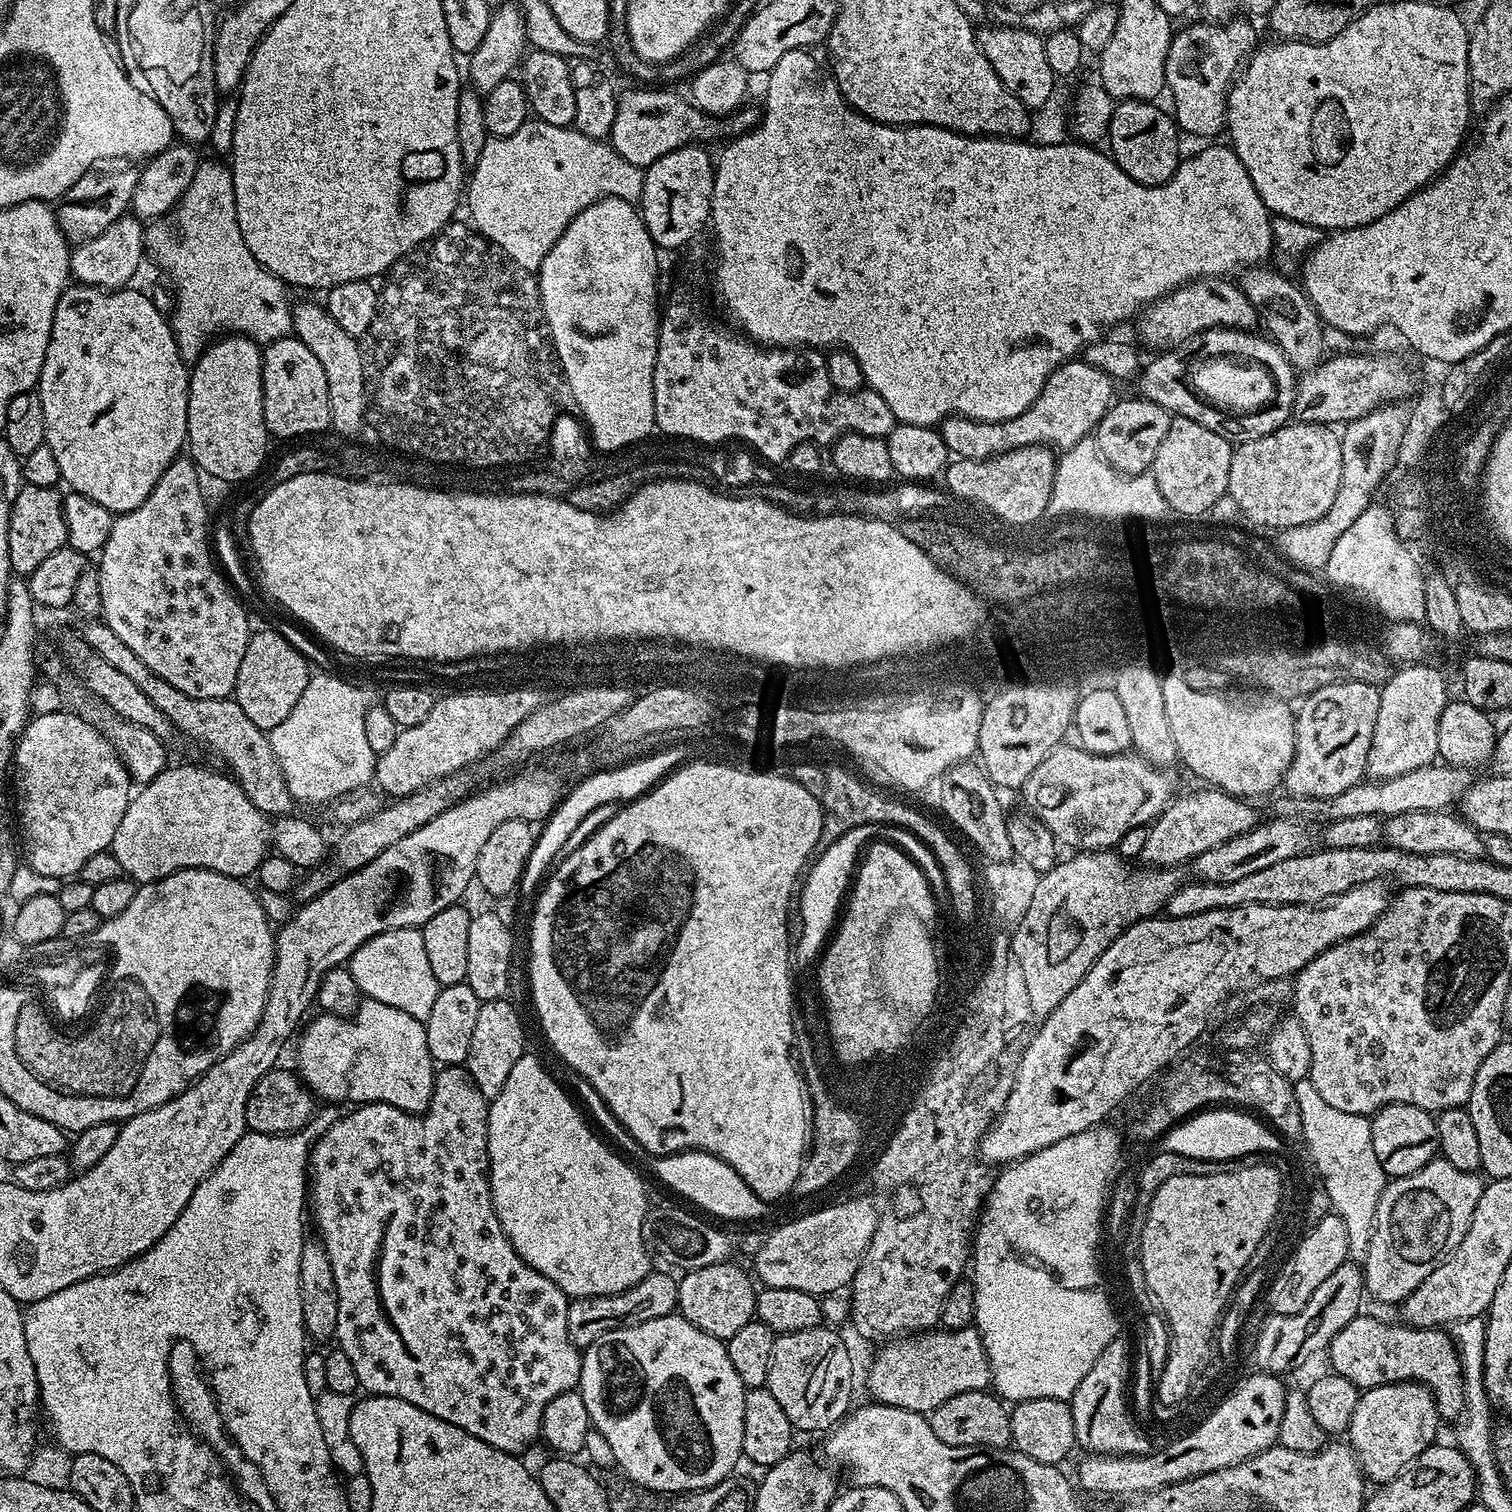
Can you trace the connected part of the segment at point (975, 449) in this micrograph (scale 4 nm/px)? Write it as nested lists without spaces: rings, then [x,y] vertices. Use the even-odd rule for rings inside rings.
[[[1083,358],[1067,360],[1054,370],[1054,374],[1050,374],[1046,386],[1042,386],[1042,394],[1034,398],[1030,410],[1022,410],[1018,418],[982,422],[965,416],[945,416],[938,425],[938,431],[949,453],[961,460],[988,460],[991,456],[1001,456],[1010,450],[1035,444],[1043,444],[1053,450],[1067,450],[1095,433],[1100,420],[1114,403],[1112,387],[1112,377],[1090,366]]]

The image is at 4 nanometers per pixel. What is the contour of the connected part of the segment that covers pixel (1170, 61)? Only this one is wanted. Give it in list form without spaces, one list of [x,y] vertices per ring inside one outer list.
[[[1232,18],[1227,22],[1203,22],[1204,24],[1188,24],[1172,37],[1172,45],[1166,58],[1167,95],[1172,95],[1172,104],[1176,107],[1174,119],[1181,133],[1189,132],[1192,136],[1216,136],[1225,131],[1228,119],[1229,89],[1236,80],[1242,65],[1250,53],[1257,47],[1256,28],[1251,19]]]

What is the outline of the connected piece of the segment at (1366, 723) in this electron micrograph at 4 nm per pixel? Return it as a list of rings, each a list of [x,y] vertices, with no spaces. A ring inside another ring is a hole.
[[[1339,681],[1322,686],[1307,697],[1296,712],[1296,741],[1294,758],[1284,775],[1283,787],[1294,796],[1326,798],[1350,790],[1350,786],[1361,783],[1368,771],[1368,755],[1374,738],[1374,722],[1378,722],[1380,688],[1366,682]]]

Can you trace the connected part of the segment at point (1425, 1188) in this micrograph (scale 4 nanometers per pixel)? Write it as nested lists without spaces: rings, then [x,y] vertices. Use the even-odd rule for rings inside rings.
[[[1442,1158],[1432,1160],[1425,1168],[1409,1176],[1389,1179],[1378,1202],[1370,1246],[1362,1261],[1365,1293],[1380,1304],[1399,1305],[1404,1301],[1425,1278],[1434,1274],[1439,1264],[1456,1249],[1458,1242],[1462,1242],[1484,1186],[1485,1181],[1477,1173],[1458,1170],[1458,1166],[1450,1166],[1450,1162]]]

